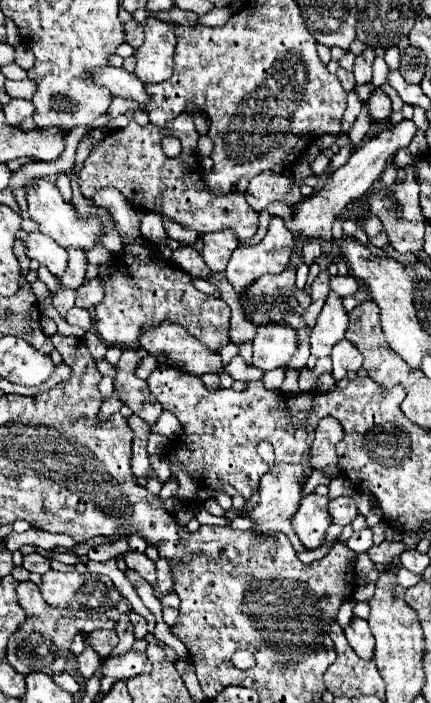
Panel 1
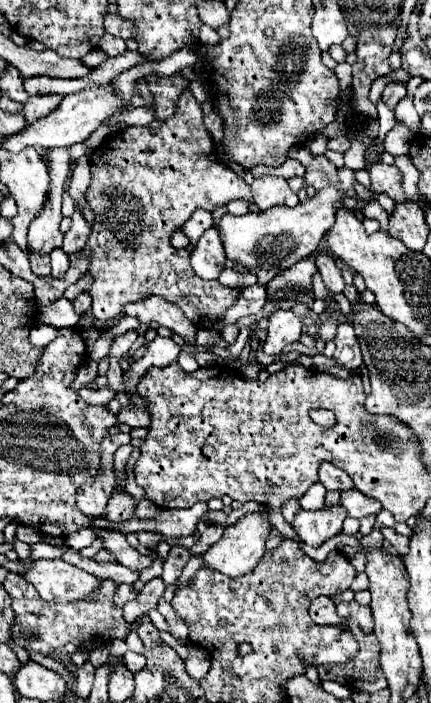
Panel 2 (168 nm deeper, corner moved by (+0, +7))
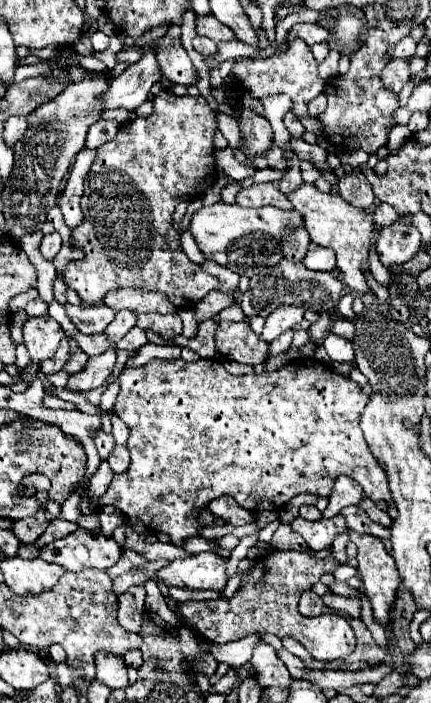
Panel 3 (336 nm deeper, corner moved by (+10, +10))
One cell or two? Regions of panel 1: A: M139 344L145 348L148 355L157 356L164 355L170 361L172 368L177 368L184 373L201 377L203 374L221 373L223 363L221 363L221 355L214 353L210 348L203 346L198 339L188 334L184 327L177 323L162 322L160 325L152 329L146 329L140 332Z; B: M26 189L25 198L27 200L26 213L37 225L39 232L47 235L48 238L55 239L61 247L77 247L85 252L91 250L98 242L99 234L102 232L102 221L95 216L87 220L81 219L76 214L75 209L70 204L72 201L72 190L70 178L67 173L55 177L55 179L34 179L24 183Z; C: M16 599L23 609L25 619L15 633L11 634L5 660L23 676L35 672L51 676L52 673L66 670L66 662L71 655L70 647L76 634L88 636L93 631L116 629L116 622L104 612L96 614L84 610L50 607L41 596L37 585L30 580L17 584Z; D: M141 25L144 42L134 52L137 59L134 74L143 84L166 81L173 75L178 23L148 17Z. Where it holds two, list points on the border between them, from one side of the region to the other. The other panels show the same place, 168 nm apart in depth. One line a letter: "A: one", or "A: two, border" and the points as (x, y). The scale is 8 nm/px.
A: one
B: two, border (54, 179), (60, 195), (69, 203)
C: one
D: one

